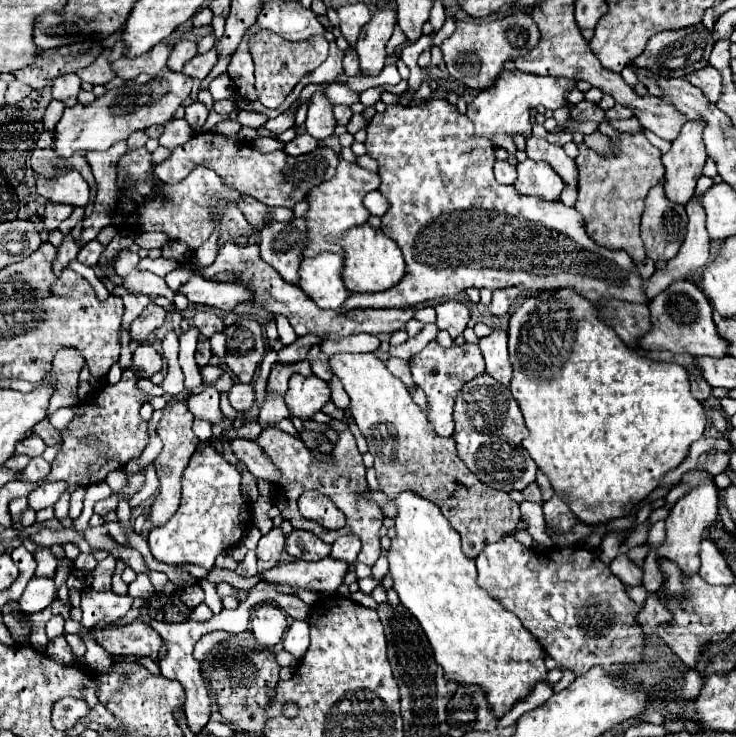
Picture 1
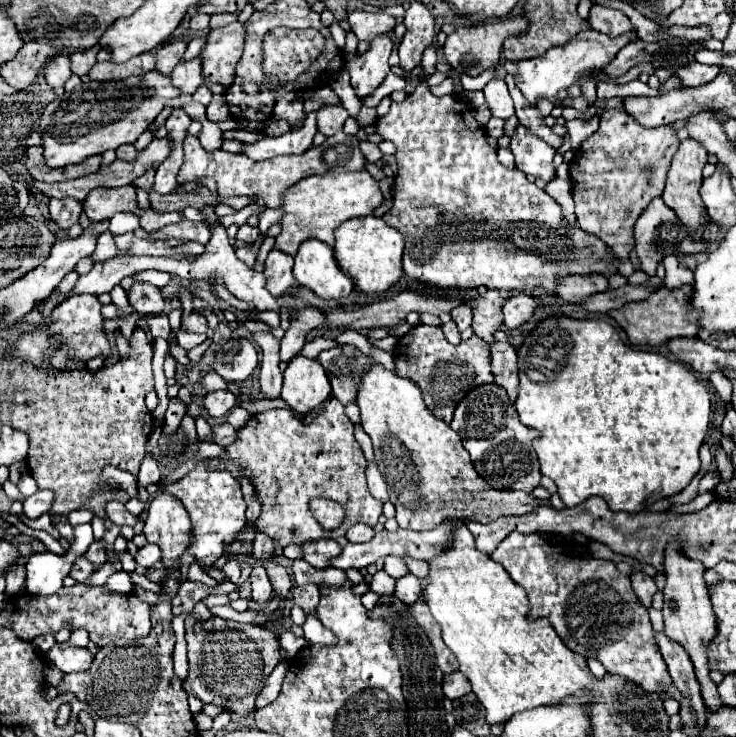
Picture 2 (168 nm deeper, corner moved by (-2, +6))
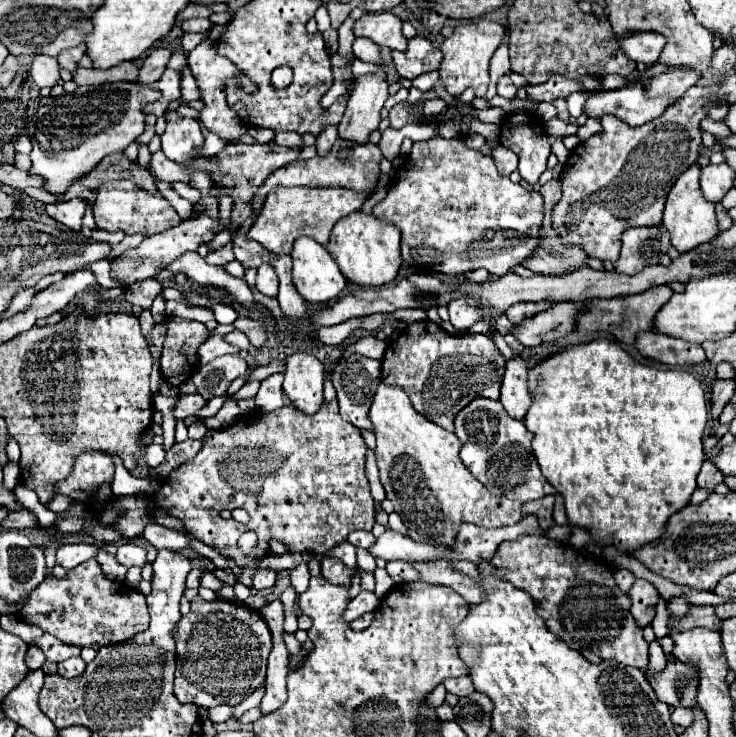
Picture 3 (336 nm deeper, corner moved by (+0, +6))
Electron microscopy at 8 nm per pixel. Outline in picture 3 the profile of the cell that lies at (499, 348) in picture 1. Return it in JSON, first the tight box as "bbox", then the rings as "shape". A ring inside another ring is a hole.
{"bbox":[499,357,531,419],"shape":[[[521,357],[507,359],[499,401],[515,419],[523,419],[531,407],[531,397],[527,393],[527,363]]]}

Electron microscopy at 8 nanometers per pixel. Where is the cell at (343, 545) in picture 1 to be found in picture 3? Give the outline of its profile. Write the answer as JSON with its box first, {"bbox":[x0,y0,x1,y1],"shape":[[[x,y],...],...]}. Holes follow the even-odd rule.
{"bbox":[349,529,375,549],"shape":[[[359,529],[359,531],[351,531],[351,533],[349,533],[349,543],[353,543],[355,547],[363,547],[363,549],[367,549],[367,547],[371,547],[373,541],[375,541],[375,537],[373,537],[371,531],[363,531],[363,529]]]}

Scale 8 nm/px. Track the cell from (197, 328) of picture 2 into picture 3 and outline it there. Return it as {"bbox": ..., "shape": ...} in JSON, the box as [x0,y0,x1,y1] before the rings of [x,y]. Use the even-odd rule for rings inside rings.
{"bbox":[161,319,209,387],"shape":[[[167,319],[167,335],[161,355],[161,373],[165,381],[179,387],[197,371],[197,347],[207,341],[209,329],[199,321]]]}

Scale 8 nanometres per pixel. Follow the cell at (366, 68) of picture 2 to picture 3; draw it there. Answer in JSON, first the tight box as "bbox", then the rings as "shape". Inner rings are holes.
{"bbox":[339,65,387,143],"shape":[[[377,65],[377,73],[359,75],[353,83],[345,115],[339,123],[339,137],[367,143],[369,133],[375,131],[381,121],[379,111],[383,109],[387,97],[387,75],[383,65]]]}

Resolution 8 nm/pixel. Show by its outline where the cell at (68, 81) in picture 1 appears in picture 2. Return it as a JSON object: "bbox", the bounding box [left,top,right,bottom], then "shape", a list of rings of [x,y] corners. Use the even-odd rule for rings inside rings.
{"bbox":[43,55,71,87],"shape":[[[55,55],[43,69],[43,77],[49,87],[63,87],[71,77],[71,61],[67,55]]]}

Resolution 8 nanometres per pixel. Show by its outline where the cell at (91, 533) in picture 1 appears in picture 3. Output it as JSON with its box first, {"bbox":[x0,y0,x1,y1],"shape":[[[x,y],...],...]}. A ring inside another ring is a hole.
{"bbox":[19,559,149,647],"shape":[[[89,559],[81,565],[77,565],[75,569],[71,569],[67,573],[65,579],[57,579],[57,577],[47,577],[31,595],[27,605],[21,609],[19,615],[25,623],[37,625],[41,627],[45,633],[51,633],[55,637],[59,637],[63,643],[71,643],[77,647],[103,647],[103,645],[113,645],[113,643],[121,643],[125,639],[131,639],[133,635],[145,631],[149,627],[149,613],[147,613],[147,605],[145,605],[145,597],[133,589],[127,583],[117,583],[111,581],[103,575],[97,559]]]}

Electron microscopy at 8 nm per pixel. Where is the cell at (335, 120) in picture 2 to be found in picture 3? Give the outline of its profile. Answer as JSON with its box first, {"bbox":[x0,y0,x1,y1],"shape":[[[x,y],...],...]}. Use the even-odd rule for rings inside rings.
{"bbox":[317,125,339,155],"shape":[[[325,125],[325,129],[317,135],[317,151],[319,151],[319,155],[325,155],[329,151],[329,147],[335,143],[337,137],[339,137],[337,125]]]}

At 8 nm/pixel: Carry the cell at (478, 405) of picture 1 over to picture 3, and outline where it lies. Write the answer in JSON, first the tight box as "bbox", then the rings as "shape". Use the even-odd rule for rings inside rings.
{"bbox":[455,397,555,503],"shape":[[[485,397],[473,399],[469,407],[457,413],[455,435],[463,443],[461,461],[493,495],[525,503],[555,493],[555,489],[543,479],[537,459],[531,451],[533,433],[525,427],[521,419],[509,417],[501,401]]]}

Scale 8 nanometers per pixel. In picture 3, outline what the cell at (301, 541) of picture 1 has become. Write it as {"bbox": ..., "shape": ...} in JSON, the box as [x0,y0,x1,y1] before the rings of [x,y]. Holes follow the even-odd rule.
{"bbox":[321,555,355,583],"shape":[[[325,555],[323,559],[321,559],[321,575],[325,577],[325,579],[329,579],[331,583],[349,583],[351,581],[351,577],[353,577],[353,573],[355,573],[355,569],[349,569],[349,567],[345,567],[339,559],[335,559],[335,557],[329,557],[329,555]]]}

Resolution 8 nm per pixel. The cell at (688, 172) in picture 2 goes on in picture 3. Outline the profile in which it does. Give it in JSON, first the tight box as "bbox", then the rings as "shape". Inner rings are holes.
{"bbox":[663,163,719,253],"shape":[[[697,163],[691,165],[687,171],[679,175],[679,179],[673,183],[667,195],[667,203],[663,211],[663,225],[669,229],[671,243],[679,253],[685,253],[701,243],[711,241],[719,233],[717,219],[715,219],[715,205],[703,199],[699,191],[699,175],[701,175],[701,167]]]}

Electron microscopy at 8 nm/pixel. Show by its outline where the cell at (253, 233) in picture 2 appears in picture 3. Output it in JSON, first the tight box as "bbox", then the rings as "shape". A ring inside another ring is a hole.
{"bbox":[253,137,383,215],"shape":[[[339,137],[327,155],[323,155],[323,157],[317,155],[313,159],[307,159],[307,161],[293,161],[289,165],[275,169],[265,179],[265,183],[257,189],[257,193],[253,197],[253,215],[257,215],[261,211],[265,197],[269,195],[269,191],[273,191],[277,187],[297,187],[297,185],[331,187],[331,185],[341,185],[341,187],[349,187],[349,189],[357,189],[357,191],[373,191],[375,183],[377,183],[377,175],[379,175],[381,157],[383,155],[381,155],[379,147],[373,145],[373,143],[357,143],[357,141],[349,141],[349,139]]]}

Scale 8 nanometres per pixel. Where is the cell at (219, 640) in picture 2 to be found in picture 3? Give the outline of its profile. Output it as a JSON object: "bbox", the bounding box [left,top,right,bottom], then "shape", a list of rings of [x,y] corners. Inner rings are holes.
{"bbox":[175,599,271,709],"shape":[[[193,599],[191,611],[177,623],[175,639],[177,639],[175,697],[181,703],[195,703],[205,709],[211,709],[221,703],[237,705],[265,683],[267,657],[271,651],[269,627],[265,627],[265,621],[261,621],[257,611],[247,609],[245,605],[235,605],[225,599],[215,599],[209,603],[203,599]]]}

